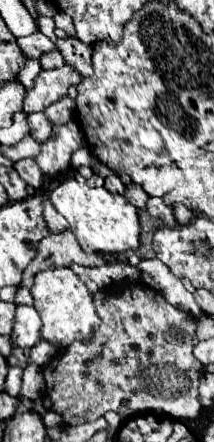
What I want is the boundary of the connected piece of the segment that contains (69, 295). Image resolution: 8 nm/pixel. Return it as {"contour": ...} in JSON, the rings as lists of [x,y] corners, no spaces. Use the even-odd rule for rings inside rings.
{"contour":[[[48,268],[38,272],[30,292],[34,296],[34,308],[42,318],[40,334],[54,346],[68,346],[74,340],[86,342],[92,336],[94,328],[100,324],[100,318],[94,310],[92,292],[70,268]]]}

